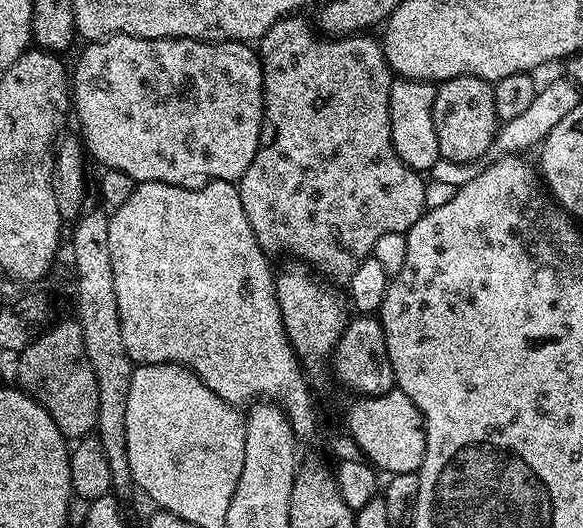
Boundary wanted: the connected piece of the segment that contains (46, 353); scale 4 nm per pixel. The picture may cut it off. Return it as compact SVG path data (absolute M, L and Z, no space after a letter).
M77 320L50 324L44 333L21 350L16 361L16 384L49 412L51 419L55 419L55 427L59 427L65 438L88 437L96 430L99 419L99 383L95 383L95 371L87 359L83 331Z

